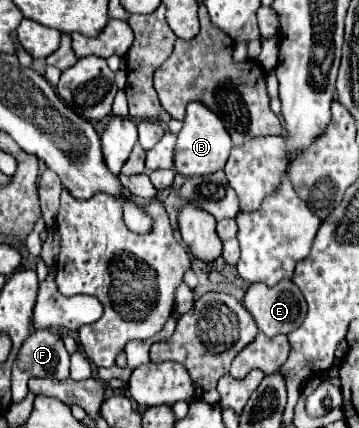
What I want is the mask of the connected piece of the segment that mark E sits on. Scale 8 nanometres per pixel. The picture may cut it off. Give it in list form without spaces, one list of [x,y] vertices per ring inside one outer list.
[[[283,279],[273,287],[253,283],[245,293],[243,305],[267,337],[295,331],[307,313],[305,299],[291,279]]]

